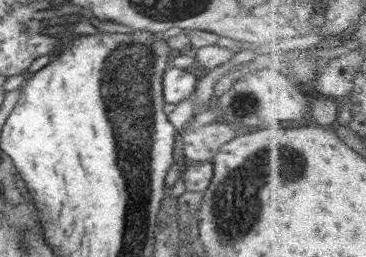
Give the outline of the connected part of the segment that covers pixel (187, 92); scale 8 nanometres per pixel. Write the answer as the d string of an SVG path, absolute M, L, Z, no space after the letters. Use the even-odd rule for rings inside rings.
M170 65L163 74L162 86L164 100L169 108L192 98L198 84L193 74L189 74L185 69L180 70Z

